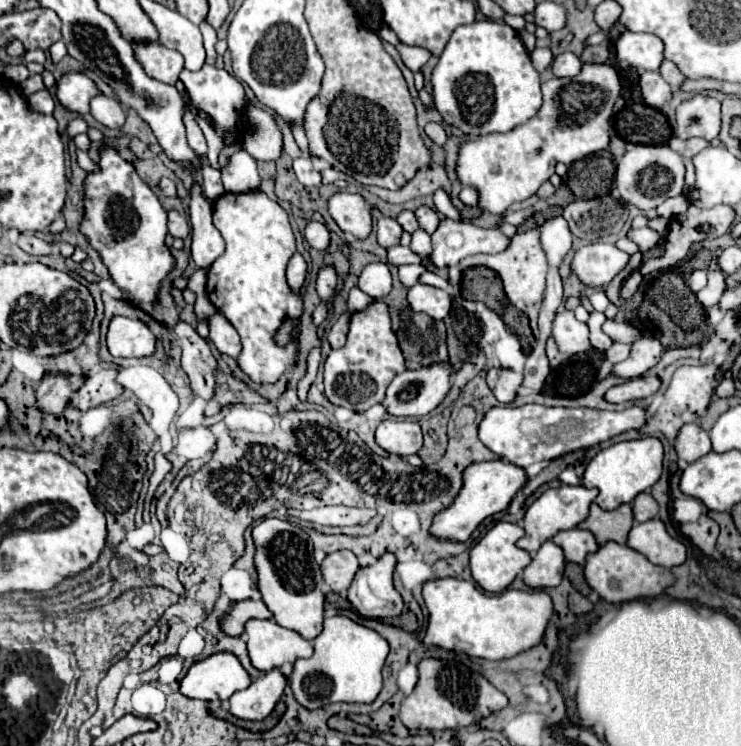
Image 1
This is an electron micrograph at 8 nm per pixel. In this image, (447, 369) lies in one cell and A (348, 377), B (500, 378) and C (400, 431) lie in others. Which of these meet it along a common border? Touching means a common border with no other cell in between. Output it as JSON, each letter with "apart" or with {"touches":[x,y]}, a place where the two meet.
{"A":{"touches":[391,382]},"B":"apart","C":{"touches":[406,417]}}

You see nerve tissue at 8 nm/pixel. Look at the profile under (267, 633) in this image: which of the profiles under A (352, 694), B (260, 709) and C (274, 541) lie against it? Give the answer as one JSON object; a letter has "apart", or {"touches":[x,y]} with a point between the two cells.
{"A":{"touches":[306,657]},"B":{"touches":[271,669]},"C":{"touches":[291,629]}}

